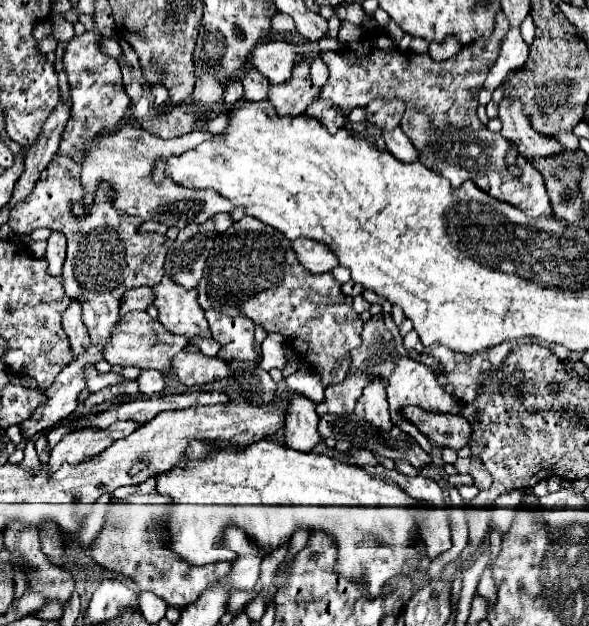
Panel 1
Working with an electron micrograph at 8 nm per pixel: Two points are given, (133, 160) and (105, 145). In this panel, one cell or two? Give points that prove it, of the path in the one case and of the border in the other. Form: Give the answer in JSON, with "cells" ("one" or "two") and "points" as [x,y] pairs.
{"cells":"one","points":[[116,156]]}

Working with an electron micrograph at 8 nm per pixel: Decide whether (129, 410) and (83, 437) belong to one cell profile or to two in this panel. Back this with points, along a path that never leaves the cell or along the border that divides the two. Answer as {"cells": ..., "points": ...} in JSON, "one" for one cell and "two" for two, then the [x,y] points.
{"cells":"two","points":[[51,449],[68,432],[76,431],[78,428],[98,427],[106,429],[121,420],[133,420],[140,425]]}

